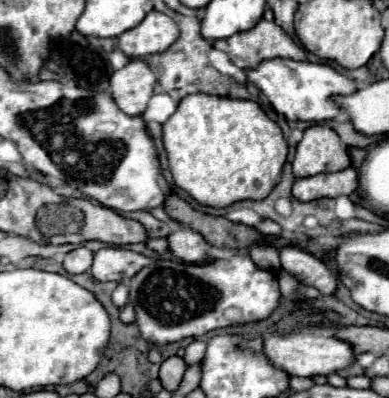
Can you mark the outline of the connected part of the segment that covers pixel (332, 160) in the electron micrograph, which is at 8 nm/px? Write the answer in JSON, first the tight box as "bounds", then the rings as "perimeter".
{"bounds":[292,125,352,179],"perimeter":[[[312,125],[304,131],[304,137],[296,147],[296,159],[292,163],[296,179],[344,171],[350,165],[352,163],[346,147],[336,131],[326,125]]]}

